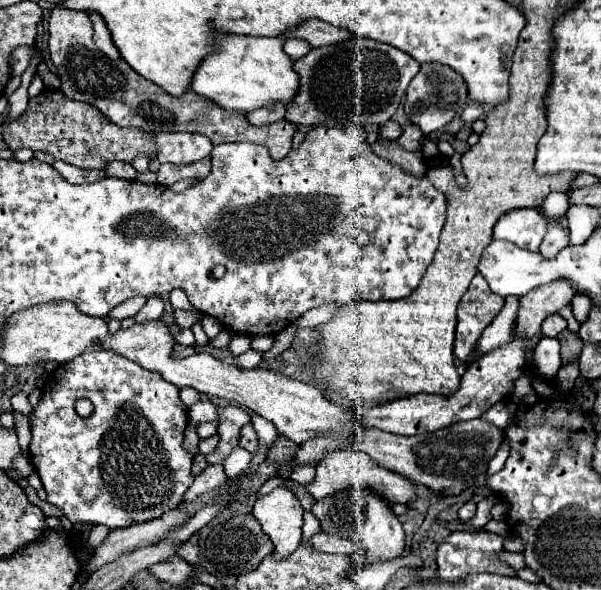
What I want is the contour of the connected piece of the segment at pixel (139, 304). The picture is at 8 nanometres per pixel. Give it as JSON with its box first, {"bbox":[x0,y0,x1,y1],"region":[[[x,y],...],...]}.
{"bbox":[109,297,147,321],"region":[[[147,297],[127,299],[127,301],[121,303],[119,307],[115,307],[115,309],[109,313],[109,317],[111,317],[111,319],[119,319],[119,321],[123,321],[123,319],[127,319],[127,317],[135,317],[135,315],[143,309],[145,301],[147,301]]]}

